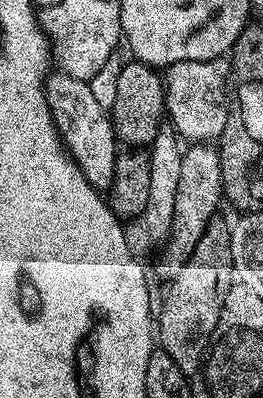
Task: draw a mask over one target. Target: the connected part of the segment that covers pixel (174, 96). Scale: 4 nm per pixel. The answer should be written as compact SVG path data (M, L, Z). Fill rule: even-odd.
M227 58L206 61L178 61L168 64L163 72L164 109L171 126L181 140L192 143L208 143L219 140L226 129L229 104L224 103L224 94L230 91L230 63Z

